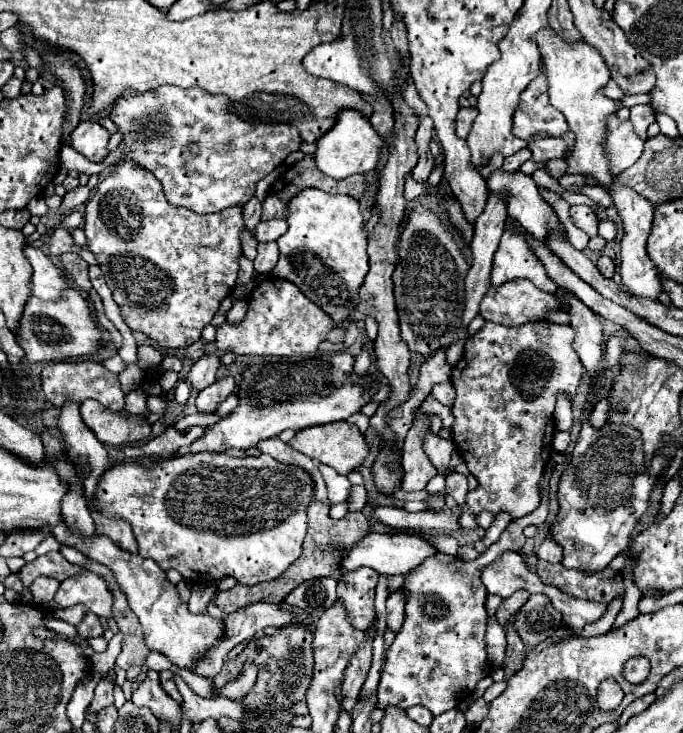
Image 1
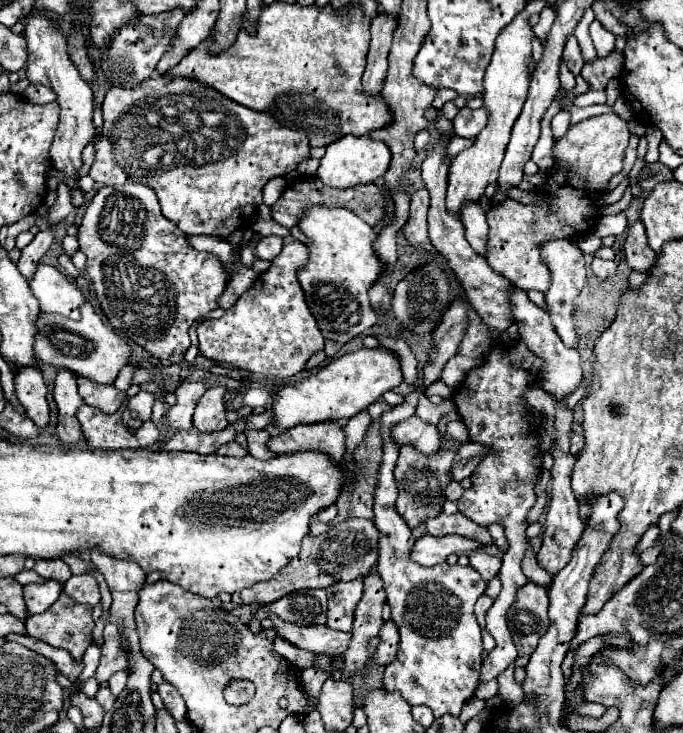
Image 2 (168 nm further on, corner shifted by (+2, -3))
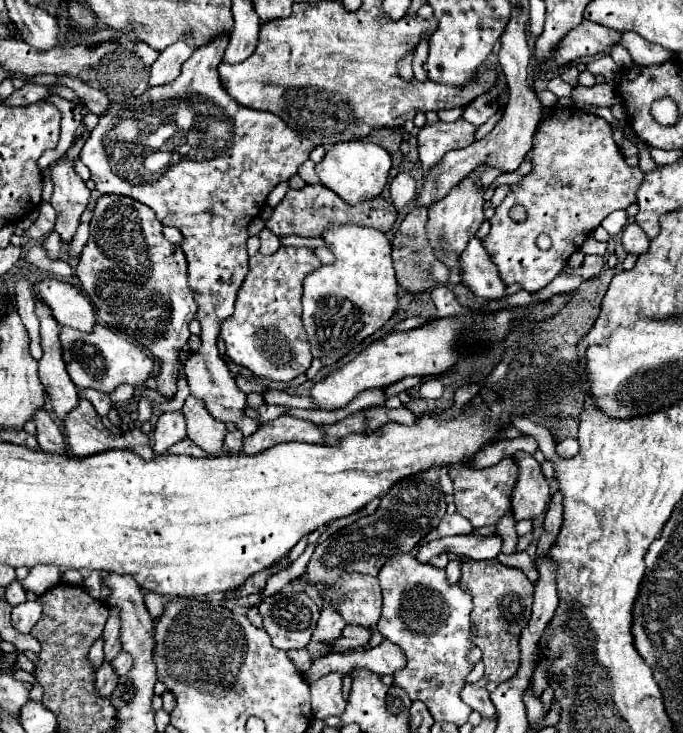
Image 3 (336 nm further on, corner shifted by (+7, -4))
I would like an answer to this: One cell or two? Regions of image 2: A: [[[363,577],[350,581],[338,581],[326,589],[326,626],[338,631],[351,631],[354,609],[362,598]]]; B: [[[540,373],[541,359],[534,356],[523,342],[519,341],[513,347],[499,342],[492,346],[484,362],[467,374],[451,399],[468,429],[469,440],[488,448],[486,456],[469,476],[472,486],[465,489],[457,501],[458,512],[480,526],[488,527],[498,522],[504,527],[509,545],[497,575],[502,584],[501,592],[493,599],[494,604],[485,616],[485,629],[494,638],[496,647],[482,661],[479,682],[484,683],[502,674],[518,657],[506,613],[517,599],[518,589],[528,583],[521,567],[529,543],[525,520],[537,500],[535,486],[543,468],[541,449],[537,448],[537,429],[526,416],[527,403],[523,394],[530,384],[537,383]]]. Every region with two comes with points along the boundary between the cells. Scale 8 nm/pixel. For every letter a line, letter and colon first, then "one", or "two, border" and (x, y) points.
A: one
B: one

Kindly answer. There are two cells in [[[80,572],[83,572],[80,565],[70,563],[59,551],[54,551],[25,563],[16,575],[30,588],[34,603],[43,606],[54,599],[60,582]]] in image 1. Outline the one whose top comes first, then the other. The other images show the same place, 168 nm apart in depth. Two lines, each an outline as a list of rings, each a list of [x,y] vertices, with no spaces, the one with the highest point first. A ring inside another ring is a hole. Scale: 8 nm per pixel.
[[[59,551],[50,552],[47,555],[37,556],[35,561],[27,562],[16,572],[23,585],[30,588],[30,585],[38,577],[48,576],[62,582],[74,575],[83,572],[78,564],[72,564]]]
[[[42,576],[35,579],[30,585],[30,592],[36,605],[44,605],[52,601],[56,591],[59,589],[60,582],[53,577]]]

